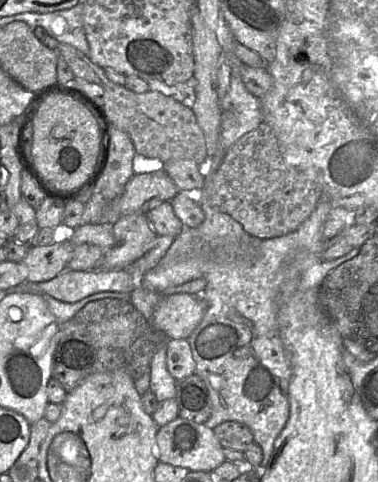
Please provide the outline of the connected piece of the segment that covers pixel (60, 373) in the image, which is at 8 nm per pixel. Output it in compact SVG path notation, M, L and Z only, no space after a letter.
M103 298L86 304L78 313L64 324L60 324L59 341L52 356L52 378L55 378L67 393L71 393L89 376L100 372L122 370L133 380L151 371L155 353L165 343L167 336L155 328L143 314L130 302L119 298Z

